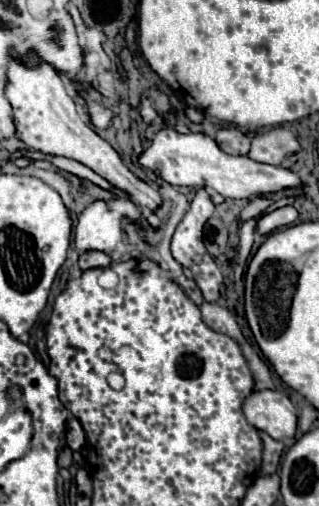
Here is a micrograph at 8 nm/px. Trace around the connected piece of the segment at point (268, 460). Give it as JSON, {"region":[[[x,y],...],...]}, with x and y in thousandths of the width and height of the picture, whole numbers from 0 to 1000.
{"region":[[[815,852],[812,860],[831,885],[824,885],[821,915],[809,937],[818,941],[856,937],[868,929],[868,921],[875,921],[881,897],[887,897],[887,874],[856,870],[831,854]]]}

